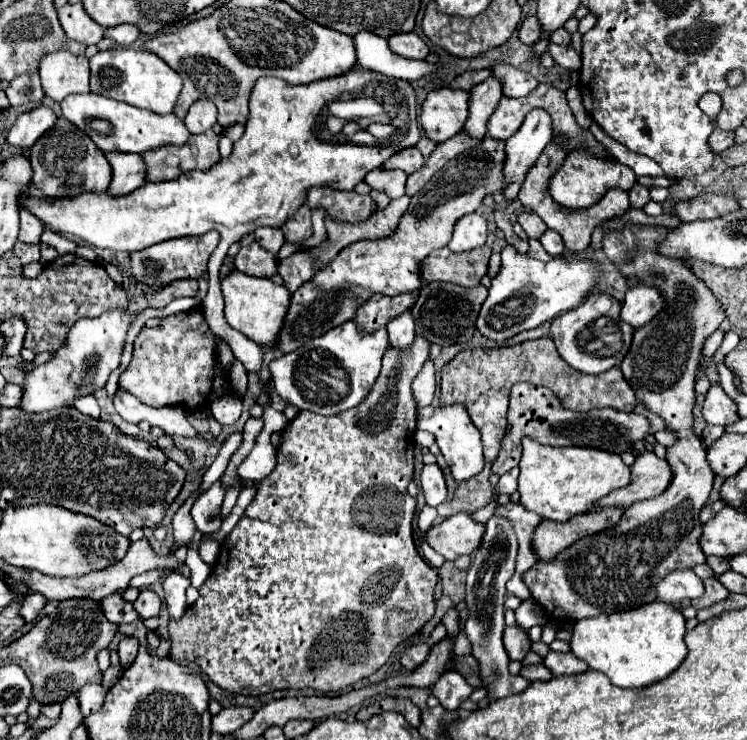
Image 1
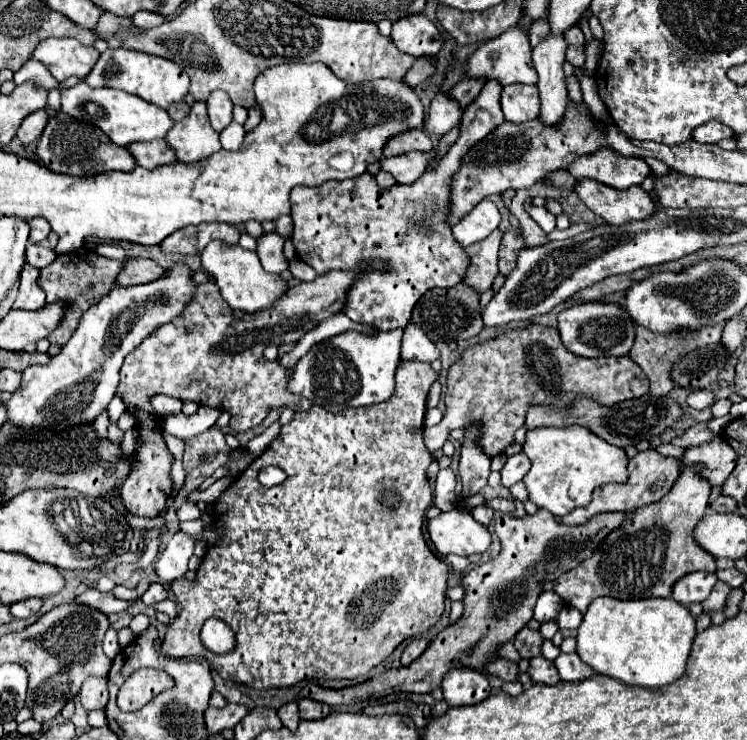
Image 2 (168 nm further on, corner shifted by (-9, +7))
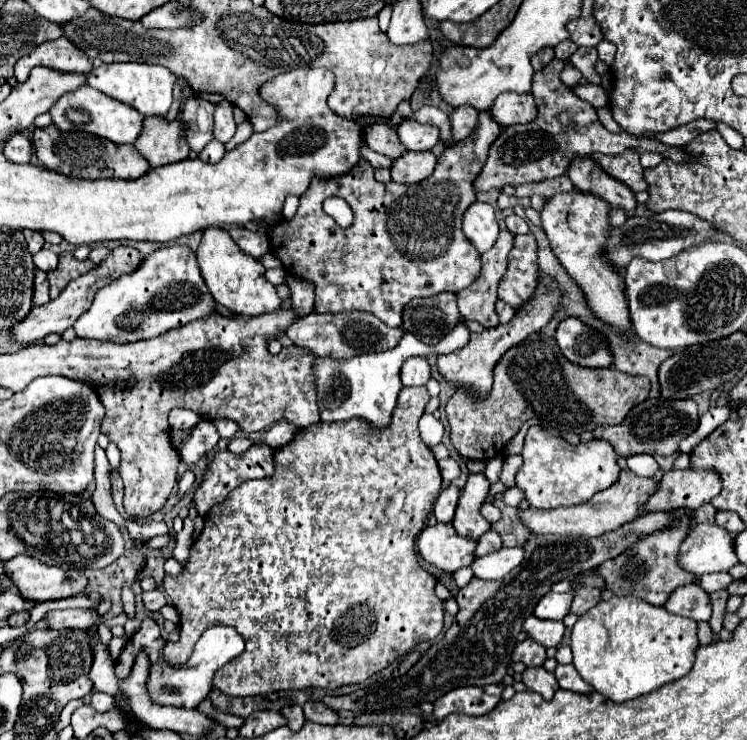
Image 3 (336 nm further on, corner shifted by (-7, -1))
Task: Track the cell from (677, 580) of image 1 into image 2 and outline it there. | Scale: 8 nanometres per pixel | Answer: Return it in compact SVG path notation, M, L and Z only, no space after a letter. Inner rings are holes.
M691 573L681 577L681 581L677 581L673 585L673 599L681 605L691 605L691 603L701 603L713 589L713 585L717 583L717 575L715 573Z

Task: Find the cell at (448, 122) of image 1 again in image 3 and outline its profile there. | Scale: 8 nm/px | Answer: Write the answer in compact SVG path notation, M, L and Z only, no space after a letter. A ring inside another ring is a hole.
M405 119L399 129L399 139L409 151L427 151L439 143L439 129L435 125L421 125L413 119Z

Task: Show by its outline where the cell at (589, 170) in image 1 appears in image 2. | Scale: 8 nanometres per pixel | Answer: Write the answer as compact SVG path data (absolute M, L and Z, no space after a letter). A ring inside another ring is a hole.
M603 147L573 161L569 173L575 179L589 177L615 189L629 189L631 185L641 185L641 181L651 175L651 169L639 157L625 157L609 147Z

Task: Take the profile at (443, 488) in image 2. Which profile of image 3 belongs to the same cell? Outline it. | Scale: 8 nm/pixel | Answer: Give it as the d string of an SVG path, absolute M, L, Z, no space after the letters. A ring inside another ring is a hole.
M453 483L441 491L441 495L437 497L435 507L433 507L433 513L435 513L439 523L451 523L453 521L457 499L459 499L459 489Z

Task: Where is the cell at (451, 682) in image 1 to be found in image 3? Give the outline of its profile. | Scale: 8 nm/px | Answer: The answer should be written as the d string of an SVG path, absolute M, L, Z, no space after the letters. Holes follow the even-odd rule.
M503 685L485 687L457 687L435 701L435 719L443 719L451 713L463 715L483 715L491 711L501 701Z

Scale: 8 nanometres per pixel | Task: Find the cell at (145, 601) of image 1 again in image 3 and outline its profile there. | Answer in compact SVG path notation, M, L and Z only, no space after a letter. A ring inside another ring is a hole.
M153 589L153 591L143 593L143 605L145 605L149 611L159 611L163 605L167 605L163 591Z

